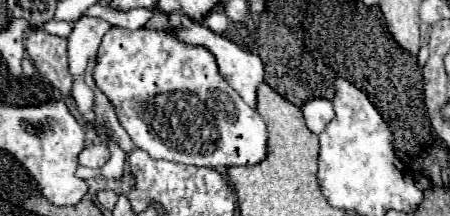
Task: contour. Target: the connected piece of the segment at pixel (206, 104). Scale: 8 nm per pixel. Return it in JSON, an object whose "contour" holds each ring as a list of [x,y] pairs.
{"contour":[[[113,28],[105,34],[101,46],[99,46],[99,58],[97,58],[97,66],[93,72],[93,78],[97,82],[97,86],[103,90],[103,94],[111,100],[111,104],[115,106],[117,118],[121,122],[121,126],[129,132],[131,140],[135,142],[137,148],[145,150],[151,158],[161,158],[161,160],[171,160],[171,162],[181,162],[181,164],[193,164],[193,166],[211,166],[211,168],[221,168],[221,166],[255,166],[259,162],[265,160],[267,156],[267,126],[265,120],[259,116],[257,110],[249,108],[239,94],[225,82],[225,78],[219,72],[217,60],[215,56],[205,48],[205,46],[193,46],[187,44],[183,40],[177,38],[177,32],[171,30],[149,30],[149,28],[139,28],[139,30],[127,30],[127,28]]]}

